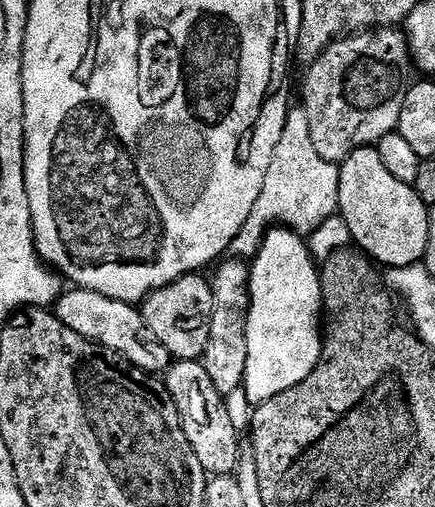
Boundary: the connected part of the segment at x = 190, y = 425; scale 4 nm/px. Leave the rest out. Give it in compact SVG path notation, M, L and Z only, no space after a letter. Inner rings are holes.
M178 360L167 369L163 380L167 392L177 405L186 441L194 449L203 471L211 477L234 474L239 463L241 445L237 443L235 425L225 405L226 400L213 385L202 362Z

